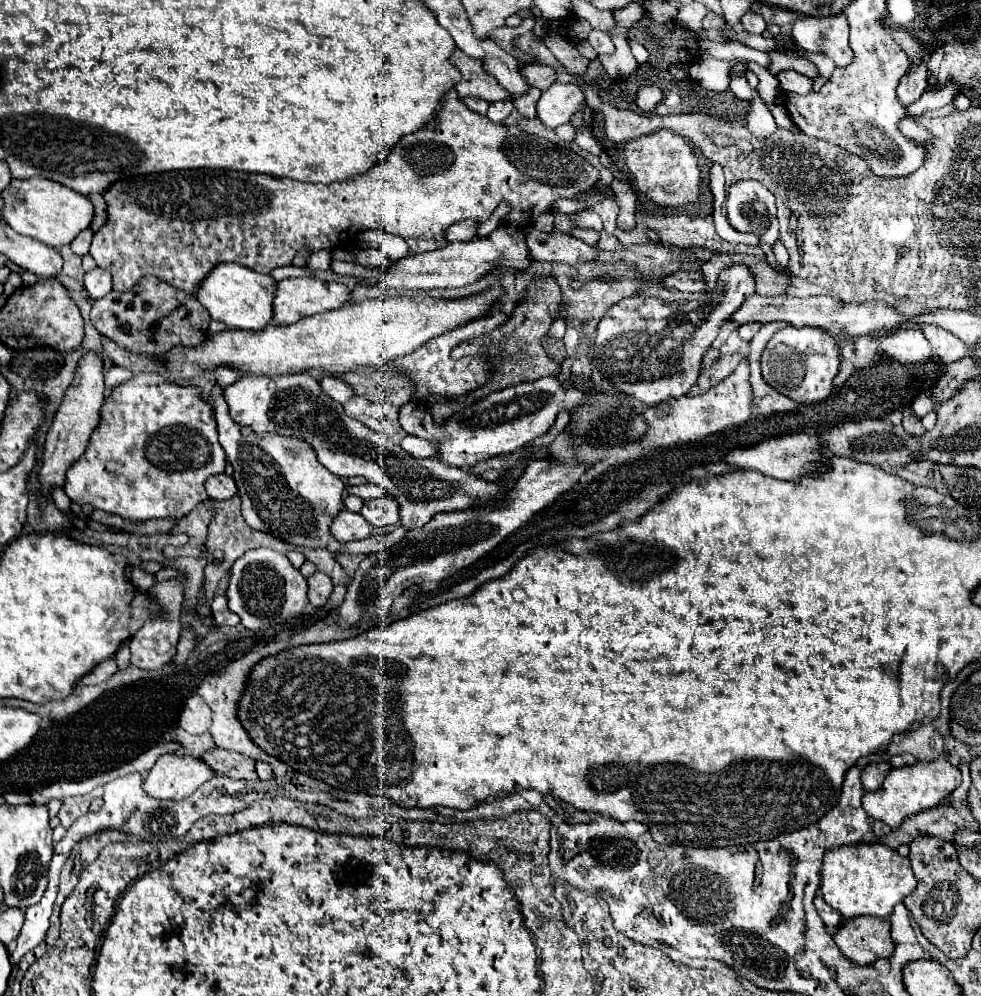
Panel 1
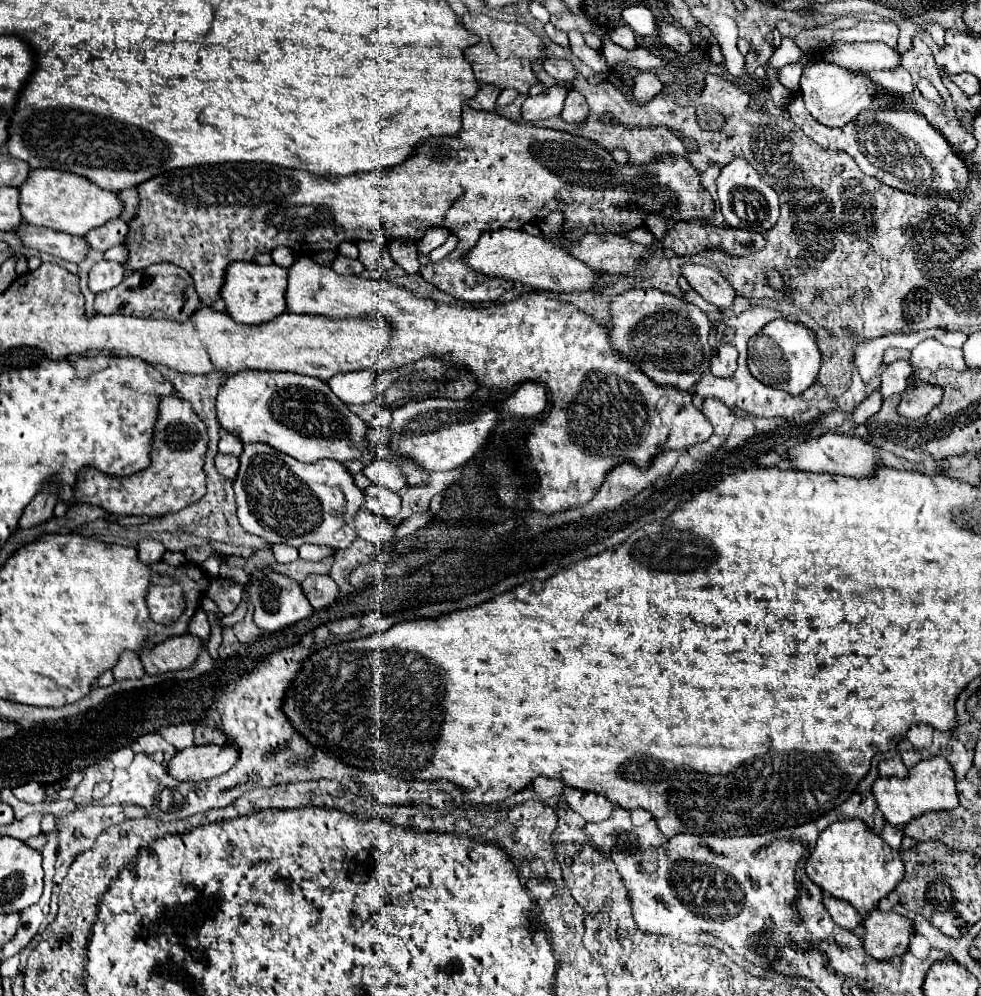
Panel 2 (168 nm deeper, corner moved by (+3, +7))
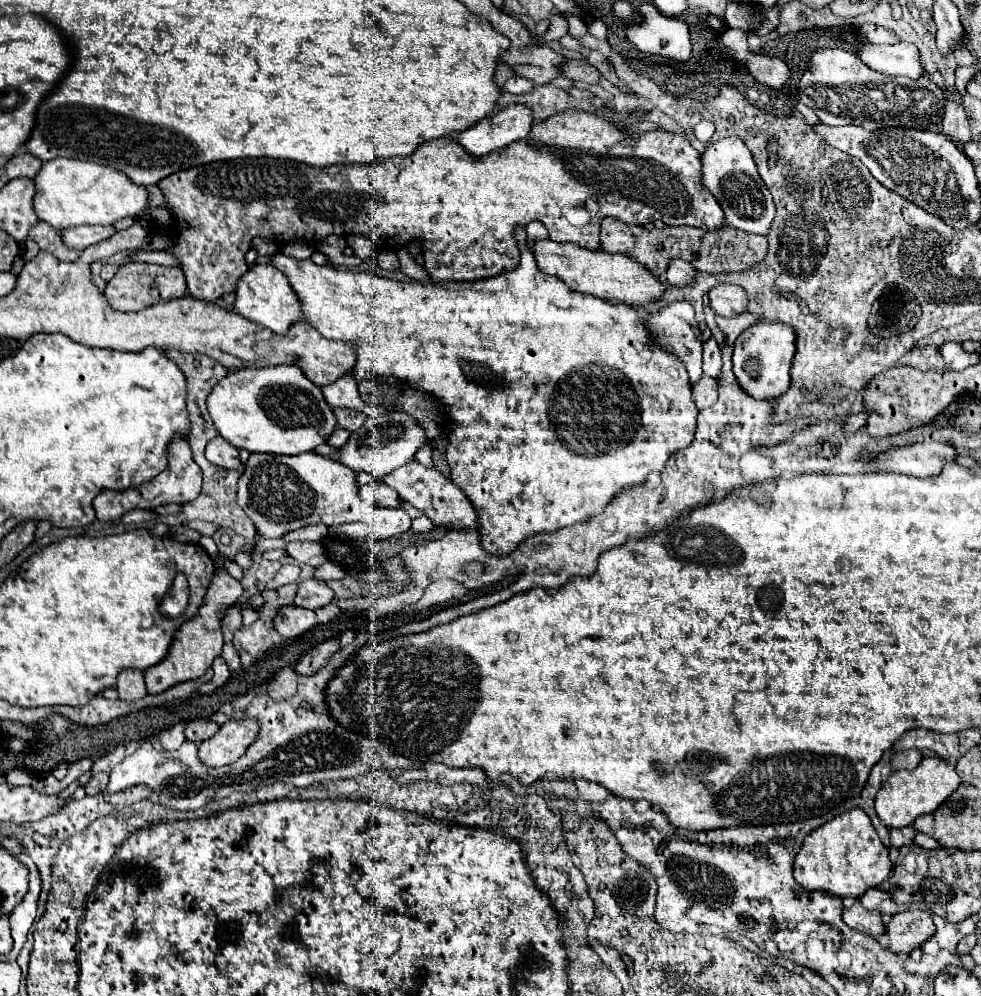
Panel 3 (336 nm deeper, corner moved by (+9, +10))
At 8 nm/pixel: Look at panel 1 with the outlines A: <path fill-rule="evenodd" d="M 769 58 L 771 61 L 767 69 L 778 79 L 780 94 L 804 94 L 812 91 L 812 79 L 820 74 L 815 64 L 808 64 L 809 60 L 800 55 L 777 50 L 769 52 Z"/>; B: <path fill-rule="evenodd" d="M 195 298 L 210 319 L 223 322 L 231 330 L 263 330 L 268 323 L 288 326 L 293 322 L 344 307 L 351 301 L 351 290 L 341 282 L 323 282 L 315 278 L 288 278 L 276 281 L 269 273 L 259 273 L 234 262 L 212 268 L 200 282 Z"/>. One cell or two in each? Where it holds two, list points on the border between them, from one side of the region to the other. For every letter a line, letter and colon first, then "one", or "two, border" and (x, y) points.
A: two, border (774, 74), (784, 69), (792, 68), (811, 79)
B: two, border (277, 281), (274, 285), (271, 300), (271, 322)

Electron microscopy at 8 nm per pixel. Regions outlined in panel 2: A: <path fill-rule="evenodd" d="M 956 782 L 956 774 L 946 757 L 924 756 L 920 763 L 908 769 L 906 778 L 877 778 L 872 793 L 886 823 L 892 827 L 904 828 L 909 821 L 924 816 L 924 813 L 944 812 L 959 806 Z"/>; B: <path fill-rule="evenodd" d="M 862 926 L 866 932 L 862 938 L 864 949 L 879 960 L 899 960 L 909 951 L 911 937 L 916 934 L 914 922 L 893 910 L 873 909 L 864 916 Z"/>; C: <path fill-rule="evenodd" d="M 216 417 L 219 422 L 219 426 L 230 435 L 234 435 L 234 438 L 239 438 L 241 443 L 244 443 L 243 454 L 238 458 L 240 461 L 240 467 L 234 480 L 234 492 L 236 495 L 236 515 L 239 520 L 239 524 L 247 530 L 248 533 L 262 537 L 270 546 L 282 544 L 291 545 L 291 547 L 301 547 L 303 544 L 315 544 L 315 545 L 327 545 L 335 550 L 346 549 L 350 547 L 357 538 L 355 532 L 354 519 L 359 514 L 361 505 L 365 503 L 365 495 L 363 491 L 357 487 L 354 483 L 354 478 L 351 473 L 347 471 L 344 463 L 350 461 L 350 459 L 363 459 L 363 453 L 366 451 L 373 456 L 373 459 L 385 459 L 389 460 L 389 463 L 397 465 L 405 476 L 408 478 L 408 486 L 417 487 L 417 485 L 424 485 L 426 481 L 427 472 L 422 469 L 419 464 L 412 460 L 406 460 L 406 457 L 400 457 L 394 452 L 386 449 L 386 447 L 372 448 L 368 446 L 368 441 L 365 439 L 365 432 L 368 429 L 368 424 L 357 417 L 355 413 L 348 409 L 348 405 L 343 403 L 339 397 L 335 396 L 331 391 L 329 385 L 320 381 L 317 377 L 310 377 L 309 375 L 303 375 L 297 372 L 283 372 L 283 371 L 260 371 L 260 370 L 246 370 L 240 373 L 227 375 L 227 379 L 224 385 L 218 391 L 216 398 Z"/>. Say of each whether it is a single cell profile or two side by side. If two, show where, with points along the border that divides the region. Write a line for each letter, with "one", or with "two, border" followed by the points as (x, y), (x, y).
A: one
B: one
C: two, border (244, 444), (263, 442), (302, 462), (311, 463), (320, 458), (325, 458), (343, 463)

